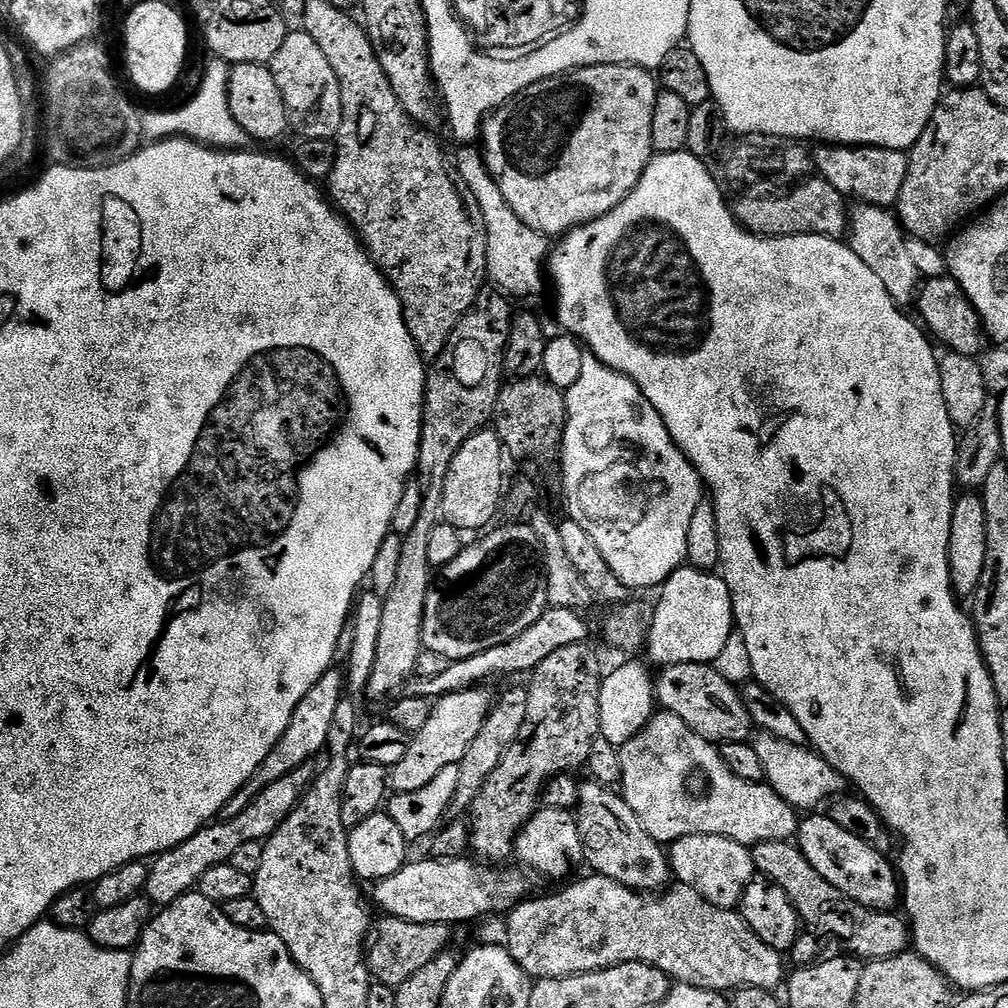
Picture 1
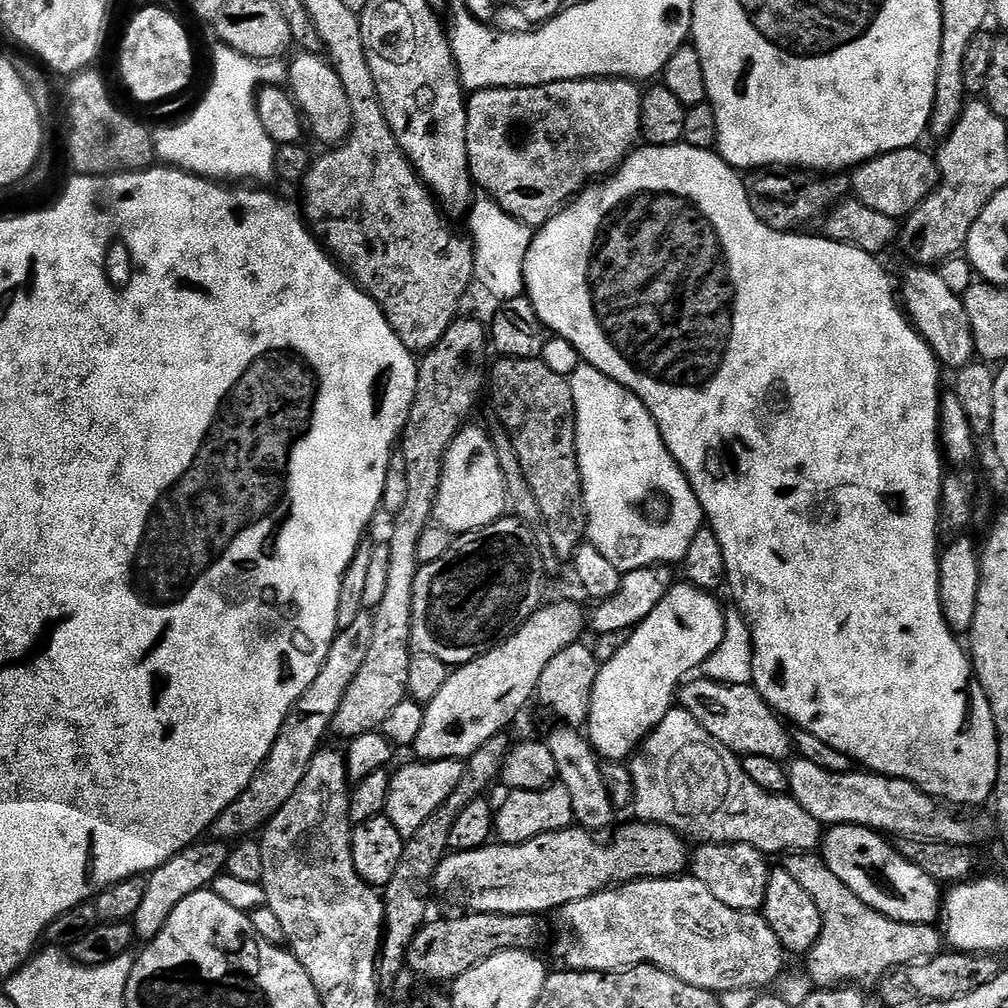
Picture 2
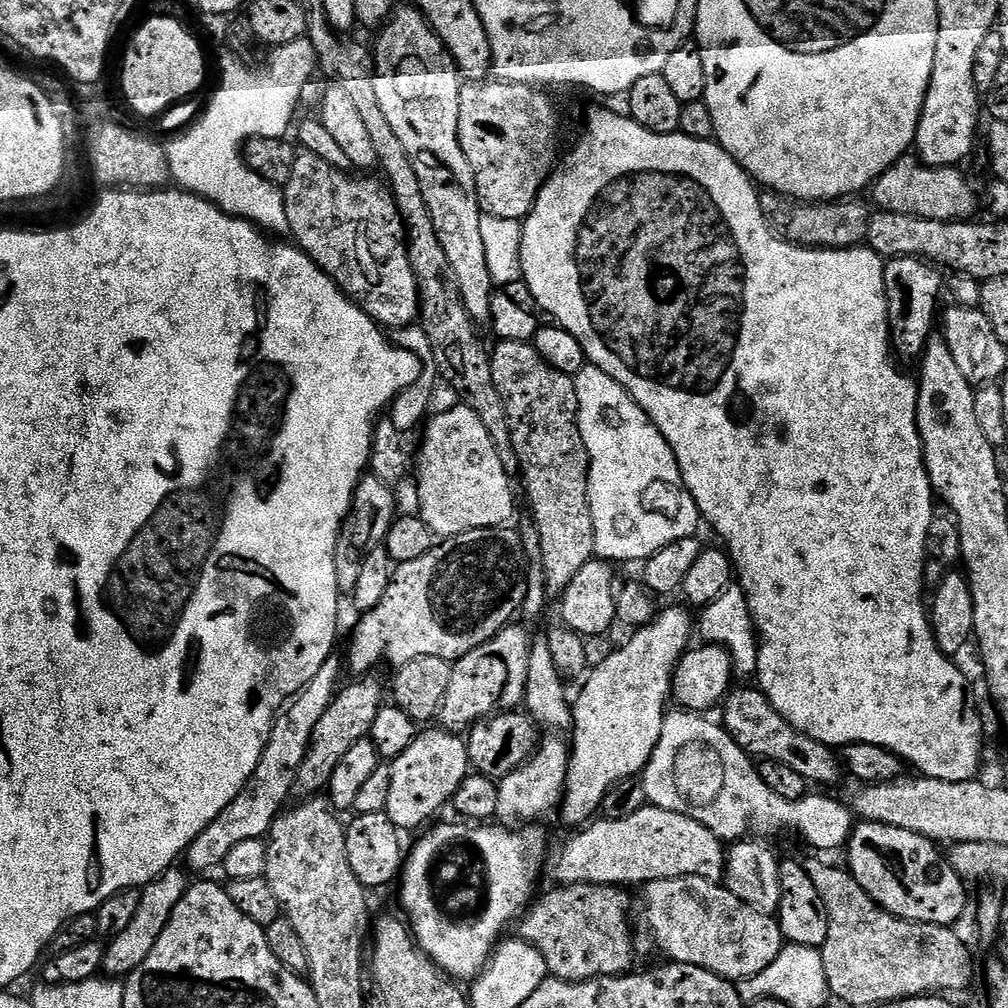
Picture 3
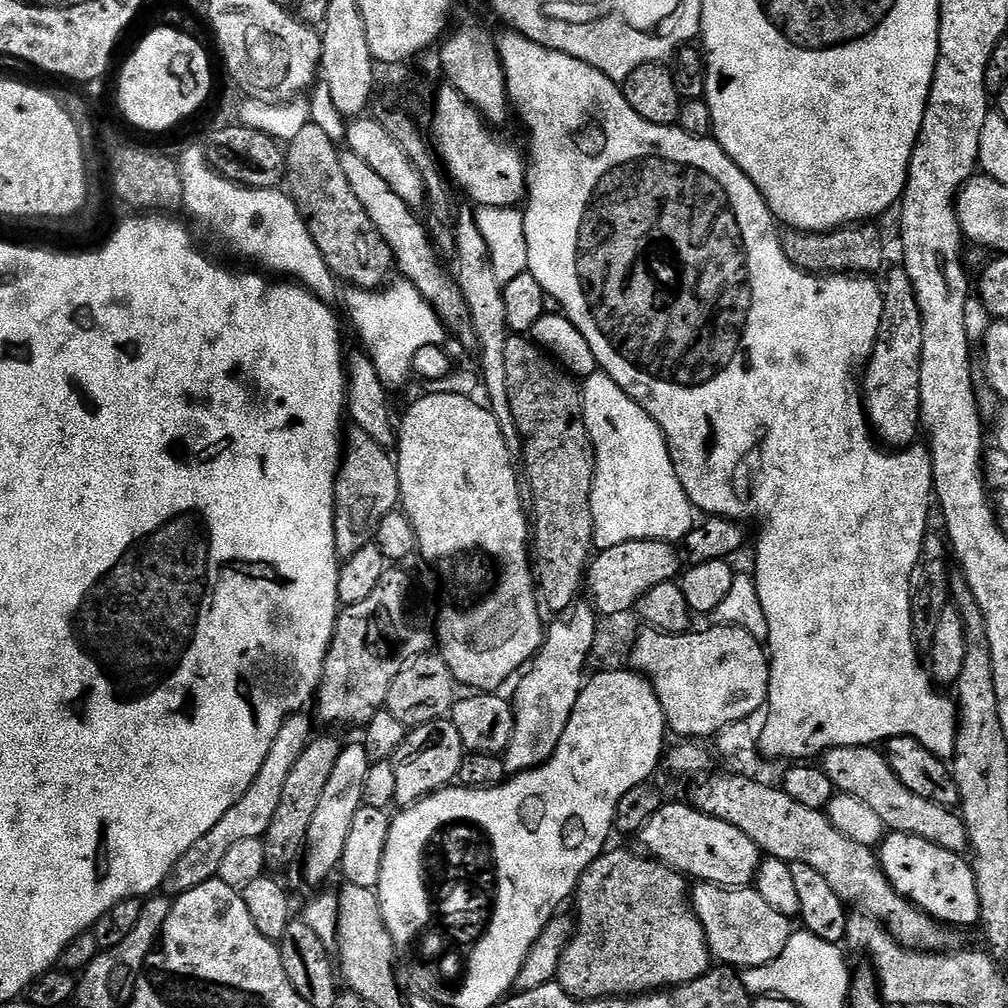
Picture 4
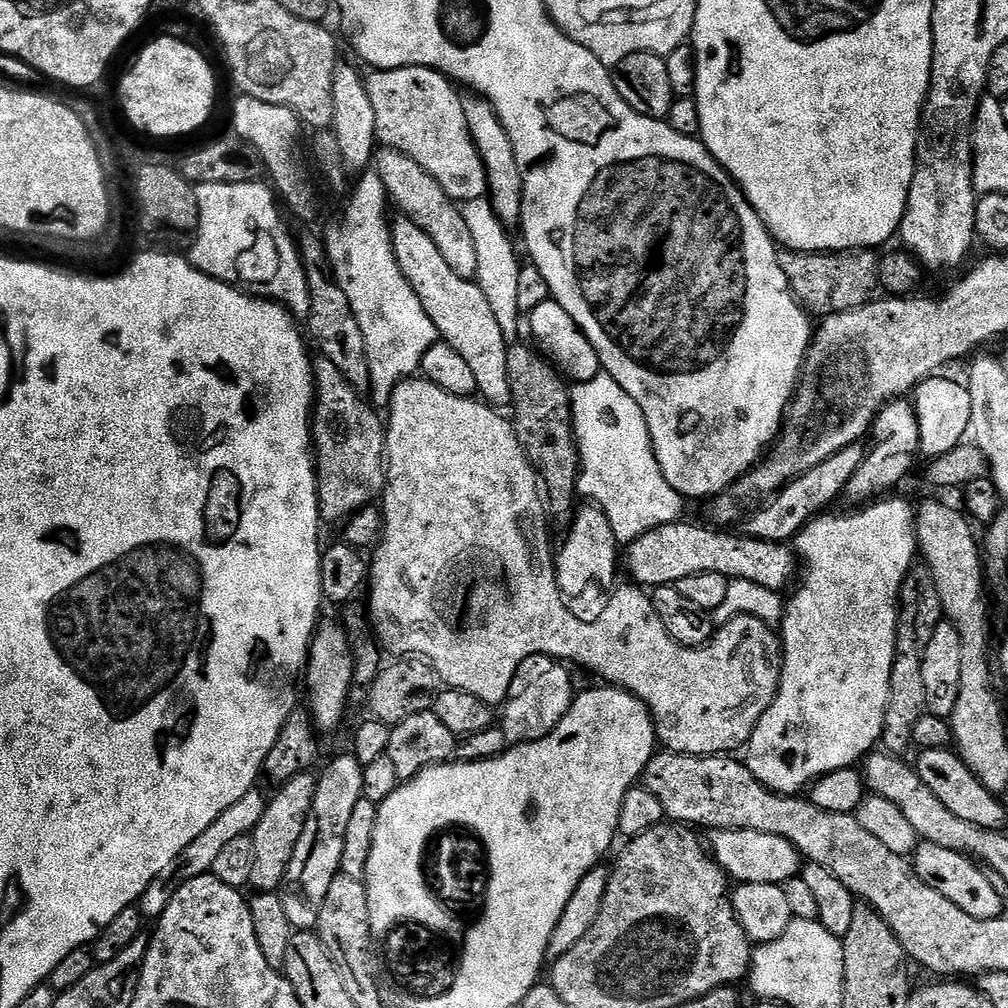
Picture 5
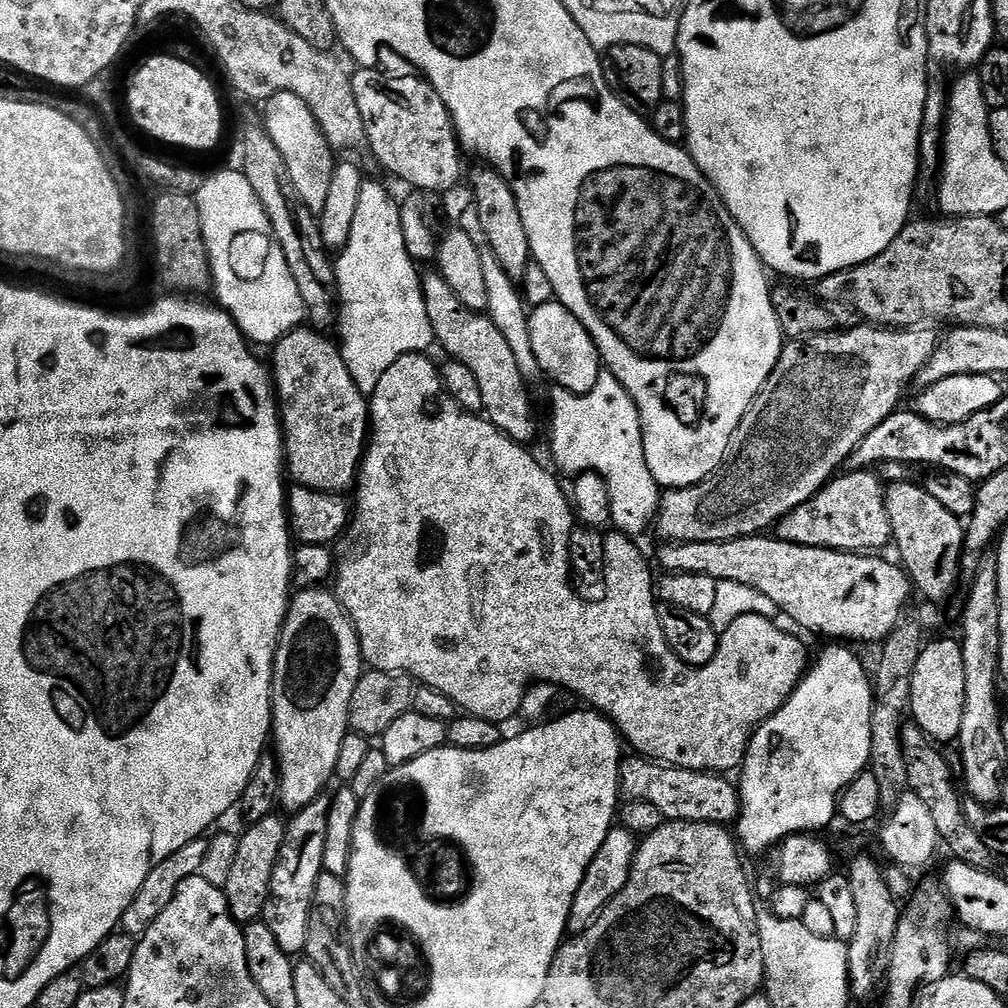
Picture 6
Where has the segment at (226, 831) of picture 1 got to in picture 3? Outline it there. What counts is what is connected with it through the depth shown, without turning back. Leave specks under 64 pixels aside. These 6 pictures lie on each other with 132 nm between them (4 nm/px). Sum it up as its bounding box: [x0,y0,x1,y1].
[104,866,190,978]

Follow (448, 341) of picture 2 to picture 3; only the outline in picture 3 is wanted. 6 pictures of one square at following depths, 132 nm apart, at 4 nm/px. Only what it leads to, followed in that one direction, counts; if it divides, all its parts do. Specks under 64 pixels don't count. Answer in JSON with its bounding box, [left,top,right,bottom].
[294,678,386,798]

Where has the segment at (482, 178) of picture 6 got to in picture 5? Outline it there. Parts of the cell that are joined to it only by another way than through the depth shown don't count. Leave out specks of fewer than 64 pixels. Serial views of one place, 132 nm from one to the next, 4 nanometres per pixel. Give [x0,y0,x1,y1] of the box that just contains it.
[464,98,524,226]

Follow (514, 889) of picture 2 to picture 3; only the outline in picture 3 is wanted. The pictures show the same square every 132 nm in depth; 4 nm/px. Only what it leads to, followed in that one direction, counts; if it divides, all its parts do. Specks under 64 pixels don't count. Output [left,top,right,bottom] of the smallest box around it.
[552,806,725,886]

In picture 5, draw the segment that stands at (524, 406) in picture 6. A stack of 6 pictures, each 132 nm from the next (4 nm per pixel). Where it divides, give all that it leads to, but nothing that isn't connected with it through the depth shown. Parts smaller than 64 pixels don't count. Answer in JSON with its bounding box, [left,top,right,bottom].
[390,219,512,401]

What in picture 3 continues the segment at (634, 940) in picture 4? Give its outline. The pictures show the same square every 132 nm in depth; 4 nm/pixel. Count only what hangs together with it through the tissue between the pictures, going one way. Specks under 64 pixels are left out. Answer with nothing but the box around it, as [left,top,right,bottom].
[518,884,636,984]

